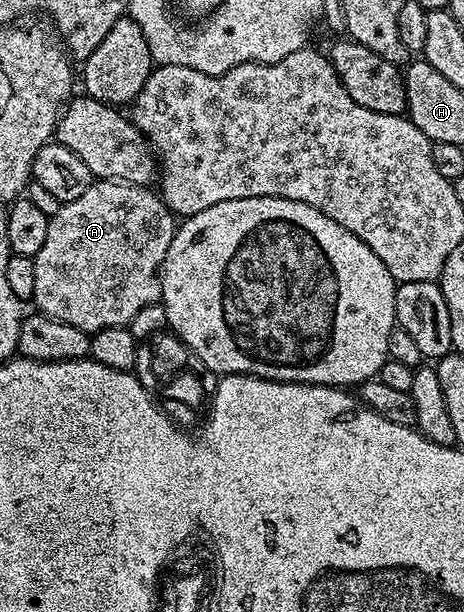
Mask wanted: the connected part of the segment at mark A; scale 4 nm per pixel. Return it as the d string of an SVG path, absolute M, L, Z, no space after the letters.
M102 179L92 180L90 187L85 191L85 195L77 195L77 199L64 201L59 206L57 215L53 215L49 223L49 231L45 235L45 244L41 246L41 251L37 251L35 256L35 270L37 271L35 286L33 287L33 305L38 312L47 317L57 319L61 323L69 323L81 331L93 334L102 329L117 327L118 325L130 326L133 315L141 311L141 307L149 307L156 304L163 295L163 282L161 280L161 270L163 260L169 251L169 243L173 243L173 235L177 228L176 214L168 209L162 196L158 192L142 185L132 185L122 181L105 181Z

